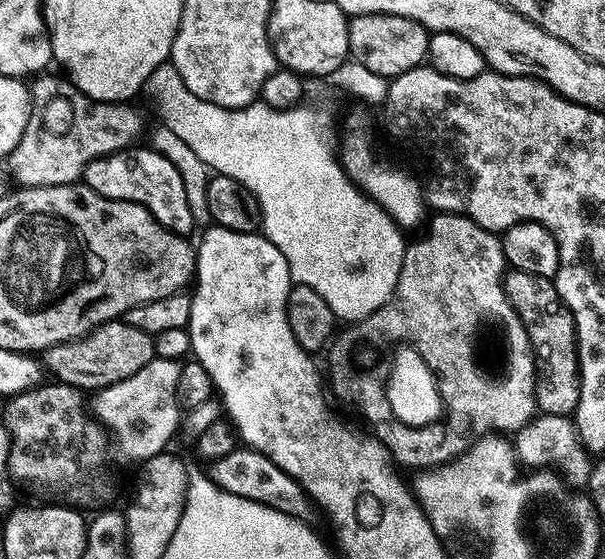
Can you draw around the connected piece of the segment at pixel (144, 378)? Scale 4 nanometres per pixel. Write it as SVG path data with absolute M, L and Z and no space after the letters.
M154 358L131 378L115 382L109 388L100 389L91 400L94 415L121 446L121 452L136 462L149 460L170 447L169 439L176 434L183 420L183 408L177 398L181 364L175 360Z

